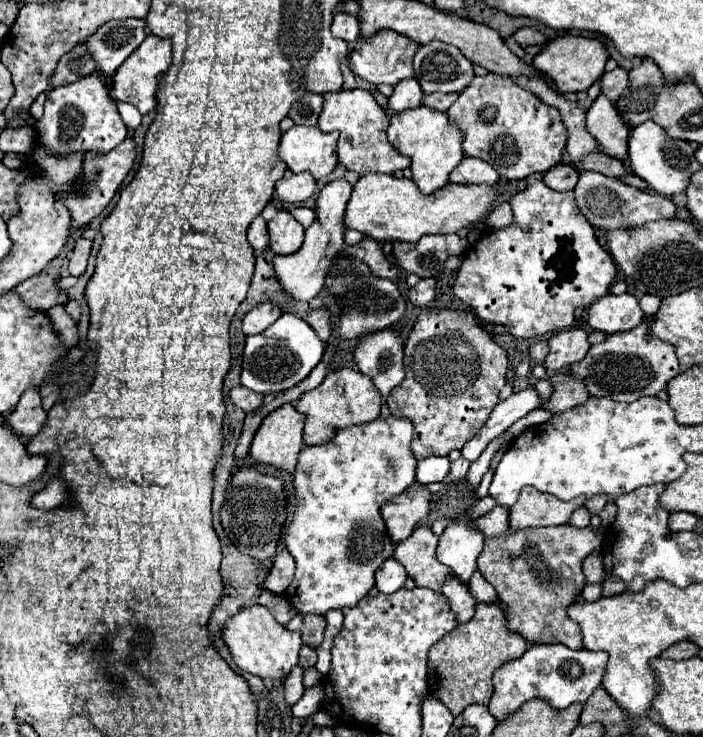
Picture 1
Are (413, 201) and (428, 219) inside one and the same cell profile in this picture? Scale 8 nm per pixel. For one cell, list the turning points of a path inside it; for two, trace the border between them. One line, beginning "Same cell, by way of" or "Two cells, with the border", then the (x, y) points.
Same cell, by way of (422, 214)

